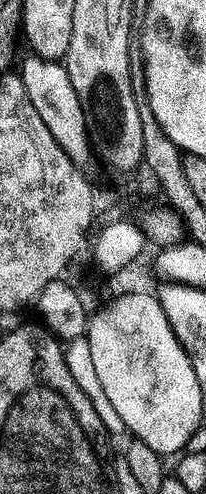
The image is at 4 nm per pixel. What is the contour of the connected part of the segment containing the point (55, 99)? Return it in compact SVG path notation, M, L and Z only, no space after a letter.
M39 56L29 57L25 60L24 67L19 67L18 73L24 80L30 104L38 108L38 116L42 116L46 128L50 128L54 140L58 140L58 144L67 152L72 162L81 168L87 167L87 162L94 158L94 146L90 141L88 118L78 100L78 92L74 92L74 84L70 84L67 65L48 62Z

